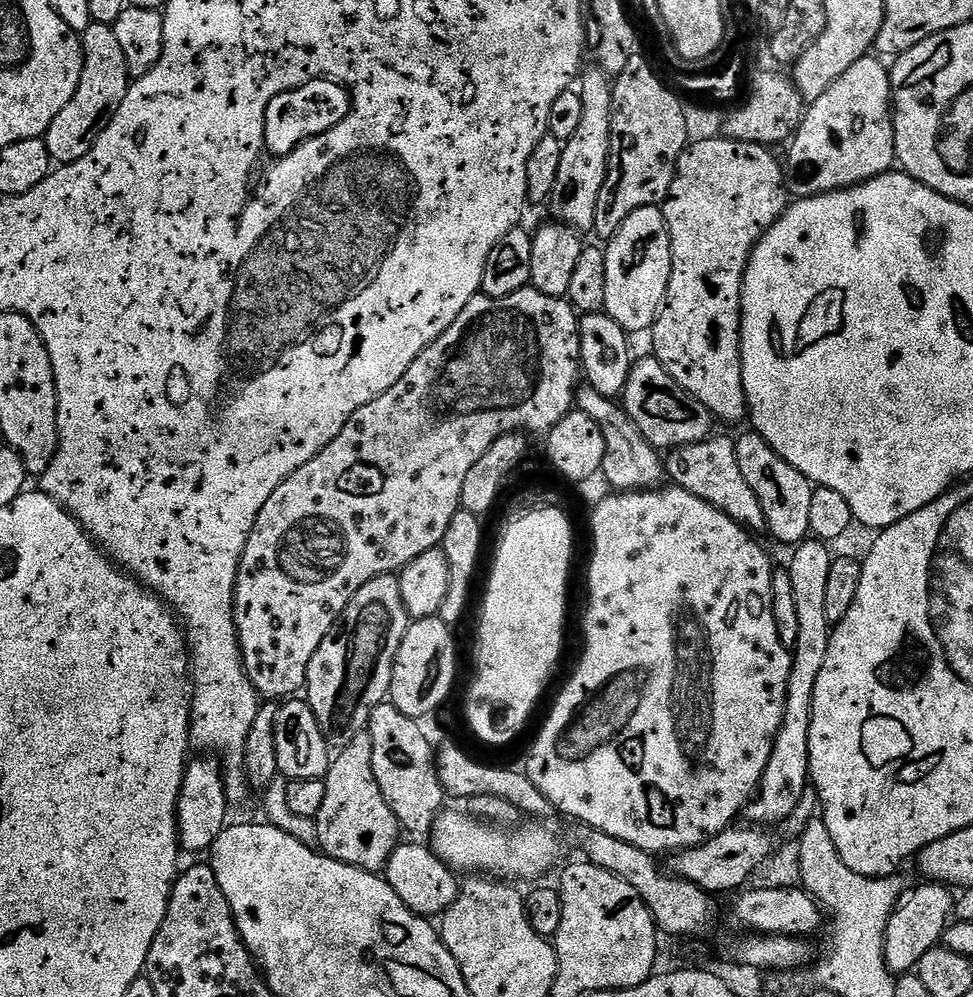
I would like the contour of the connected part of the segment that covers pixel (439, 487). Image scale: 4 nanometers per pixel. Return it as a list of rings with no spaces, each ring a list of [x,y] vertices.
[[[529,286],[518,290],[514,294],[510,294],[506,298],[495,300],[489,296],[477,294],[470,302],[466,302],[466,310],[462,310],[462,314],[458,314],[458,318],[454,318],[451,326],[433,344],[426,346],[426,350],[422,350],[422,354],[418,354],[418,358],[414,358],[410,370],[406,370],[406,374],[402,374],[402,378],[398,378],[398,382],[394,386],[390,386],[390,390],[386,390],[386,394],[374,398],[374,402],[362,406],[362,410],[355,412],[350,418],[350,422],[346,422],[346,426],[342,426],[342,434],[338,434],[338,438],[334,438],[334,442],[330,442],[330,446],[326,446],[314,458],[310,458],[310,462],[306,462],[306,466],[302,466],[297,472],[290,474],[290,478],[286,478],[286,482],[282,482],[282,486],[278,486],[278,490],[274,490],[274,494],[270,494],[270,502],[266,502],[266,506],[262,506],[262,510],[254,522],[254,530],[248,535],[246,550],[240,559],[238,574],[236,575],[236,589],[234,590],[234,606],[232,607],[234,622],[236,623],[236,633],[240,639],[240,653],[244,659],[244,672],[250,678],[250,682],[256,687],[257,696],[268,702],[280,702],[285,698],[295,697],[299,693],[296,691],[299,688],[301,691],[308,683],[310,658],[314,658],[314,654],[318,654],[318,646],[322,646],[322,638],[326,638],[326,634],[330,634],[333,626],[340,623],[340,616],[346,610],[346,606],[350,606],[354,594],[358,594],[358,590],[362,586],[366,586],[366,582],[370,582],[379,576],[399,573],[400,569],[405,568],[410,562],[414,562],[414,558],[418,558],[418,554],[426,554],[426,550],[441,547],[444,543],[446,526],[450,526],[450,518],[454,518],[454,514],[461,511],[460,499],[462,498],[462,485],[466,482],[466,474],[470,474],[470,470],[474,470],[474,462],[478,462],[478,458],[482,458],[482,454],[486,454],[486,450],[490,450],[490,446],[494,446],[494,442],[498,442],[498,438],[508,436],[512,432],[521,432],[524,434],[533,434],[532,432],[547,434],[551,432],[555,424],[562,422],[562,418],[573,411],[576,403],[576,389],[581,383],[581,380],[580,322],[576,309],[568,303],[567,299],[558,296],[547,296],[546,294],[542,294],[538,289]]]

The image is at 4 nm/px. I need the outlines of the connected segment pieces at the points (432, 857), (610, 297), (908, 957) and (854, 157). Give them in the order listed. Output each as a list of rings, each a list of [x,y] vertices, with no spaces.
[[[401,842],[390,854],[388,865],[382,869],[382,875],[388,885],[402,898],[402,902],[415,916],[425,918],[443,917],[444,911],[458,898],[462,887],[457,873],[453,872],[447,864],[438,858],[431,847],[424,842]]]
[[[659,207],[634,210],[607,241],[606,302],[604,312],[629,334],[647,333],[664,304],[672,273],[672,243],[666,218]]]
[[[924,882],[921,885],[912,892],[910,890],[907,893],[908,898],[906,896],[888,917],[883,958],[896,976],[911,973],[920,964],[922,955],[939,945],[954,910],[953,893],[945,885],[935,882]]]
[[[869,54],[860,61],[854,62],[852,66],[840,78],[830,85],[822,98],[807,105],[804,121],[800,123],[799,130],[790,141],[792,149],[788,152],[788,164],[786,160],[786,188],[789,193],[793,192],[793,197],[803,198],[806,196],[821,196],[827,192],[840,192],[843,188],[852,188],[856,184],[865,184],[867,180],[873,180],[876,176],[881,176],[883,172],[893,171],[896,164],[896,143],[894,142],[894,126],[892,125],[892,77],[889,69],[884,68],[885,61],[877,58],[875,55]]]

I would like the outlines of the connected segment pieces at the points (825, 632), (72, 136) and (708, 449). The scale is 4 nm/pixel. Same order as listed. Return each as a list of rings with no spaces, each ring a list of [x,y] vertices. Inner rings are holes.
[[[809,538],[804,543],[795,545],[793,552],[796,553],[793,554],[792,561],[787,561],[786,564],[790,583],[794,585],[794,607],[798,609],[798,642],[790,649],[792,665],[786,686],[786,706],[782,726],[776,735],[770,762],[766,762],[766,770],[760,779],[760,786],[756,789],[756,795],[749,800],[746,809],[747,823],[752,826],[772,826],[768,824],[780,824],[783,820],[790,819],[795,814],[804,791],[809,791],[810,788],[808,755],[810,754],[810,718],[814,714],[814,685],[818,683],[818,673],[826,663],[826,650],[830,650],[830,638],[834,627],[826,618],[826,585],[834,559],[834,552],[828,548],[831,547],[825,541]]]
[[[93,23],[82,33],[84,46],[84,69],[78,82],[78,90],[66,106],[62,106],[62,114],[50,122],[48,131],[42,139],[50,150],[53,161],[57,165],[78,162],[98,142],[102,130],[114,118],[118,106],[122,106],[122,98],[126,98],[130,77],[126,70],[126,54],[122,54],[122,46],[114,34],[112,25]]]
[[[713,434],[697,444],[671,449],[663,457],[663,461],[667,479],[675,487],[702,498],[702,502],[722,510],[722,514],[734,518],[753,533],[760,534],[765,531],[762,506],[758,506],[758,494],[754,494],[754,490],[750,490],[746,483],[746,478],[742,478],[742,470],[738,466],[736,440],[733,437]]]

